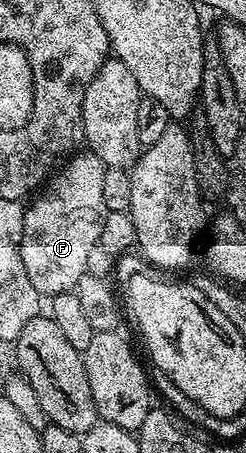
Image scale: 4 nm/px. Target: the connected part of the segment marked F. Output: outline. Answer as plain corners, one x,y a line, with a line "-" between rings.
82,150
74,154
25,207
21,260
38,295
52,297
64,291
72,291
79,277
90,270
89,258
93,255
93,247
95,251
100,244
103,221
107,214
103,205
105,169
105,162
95,152

